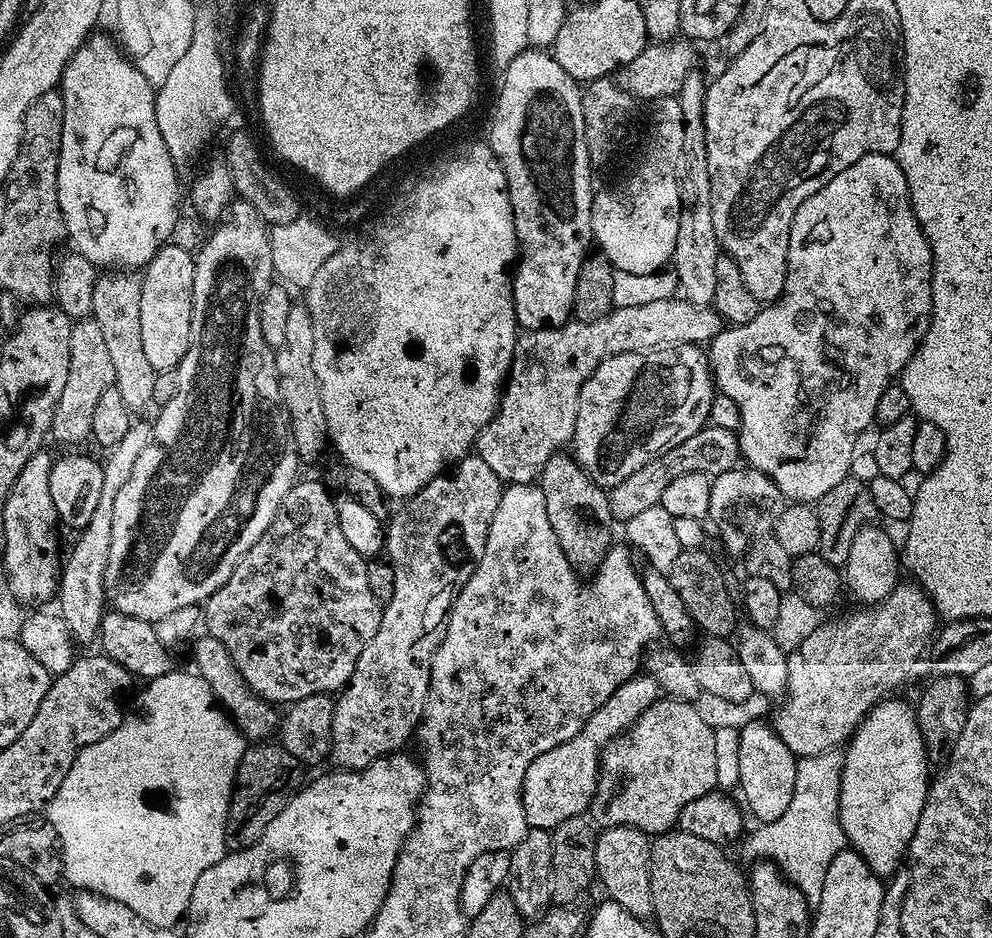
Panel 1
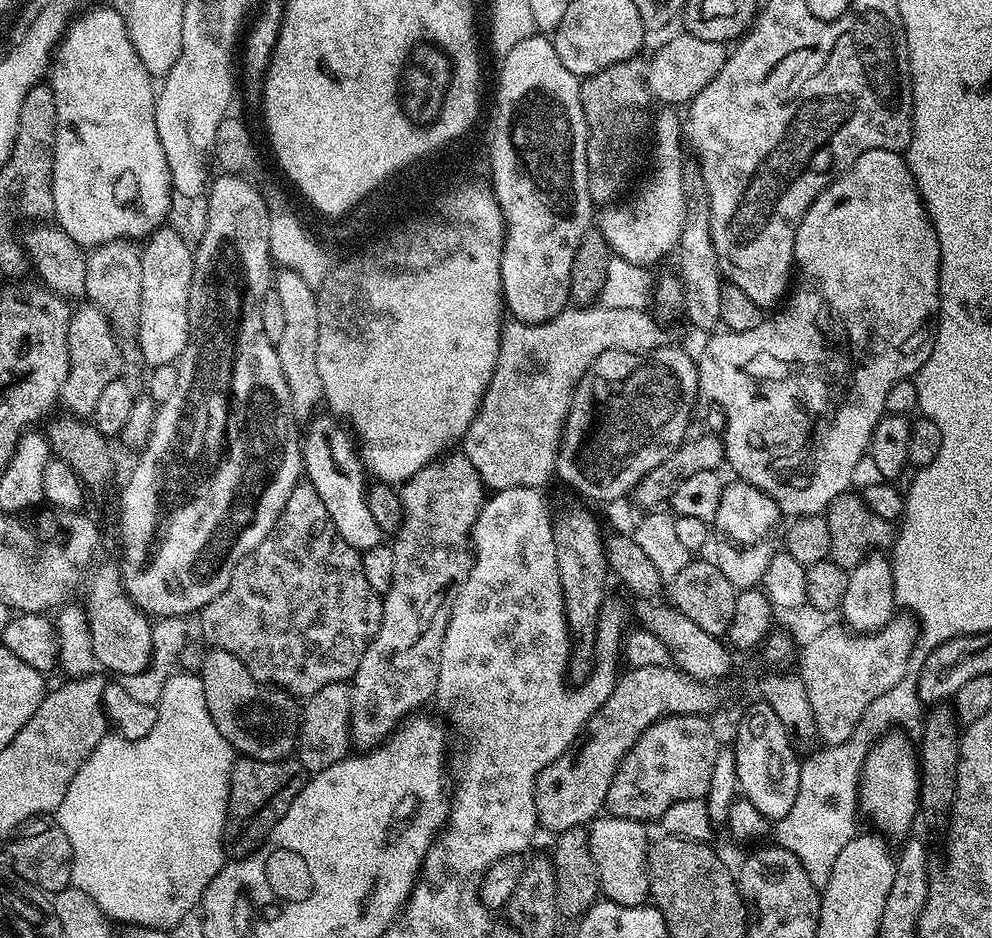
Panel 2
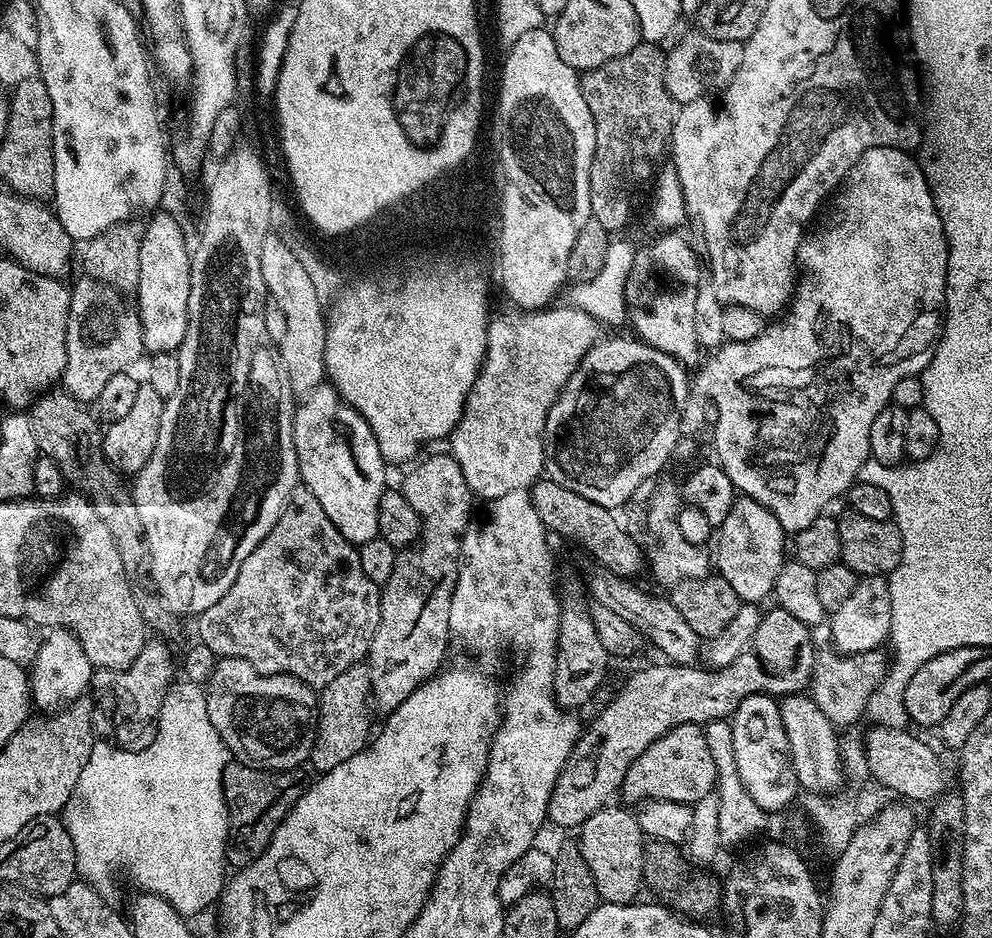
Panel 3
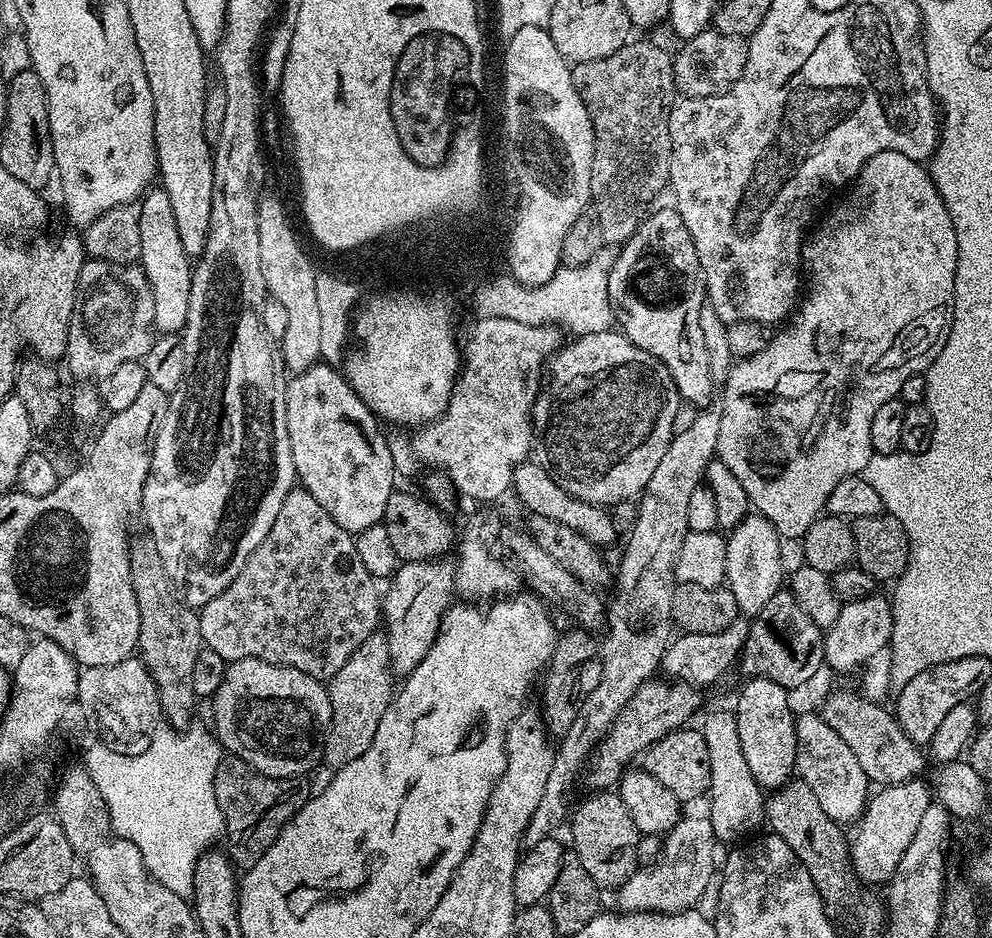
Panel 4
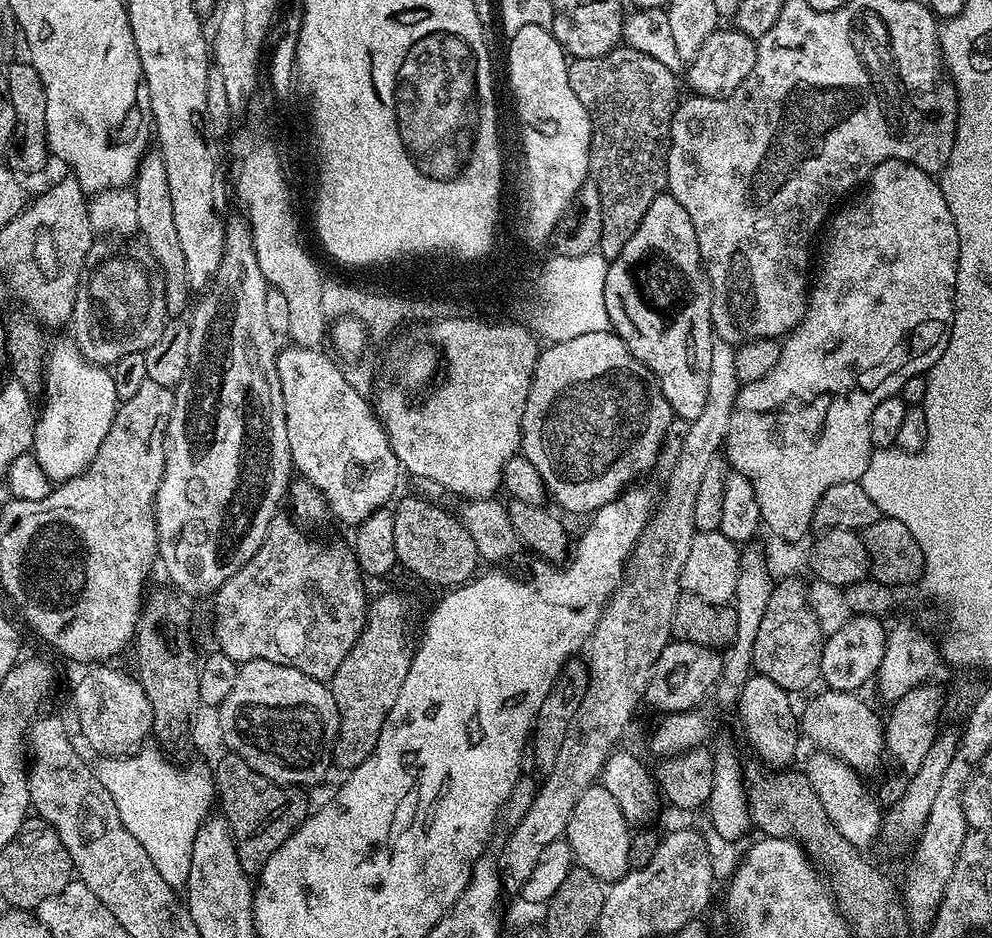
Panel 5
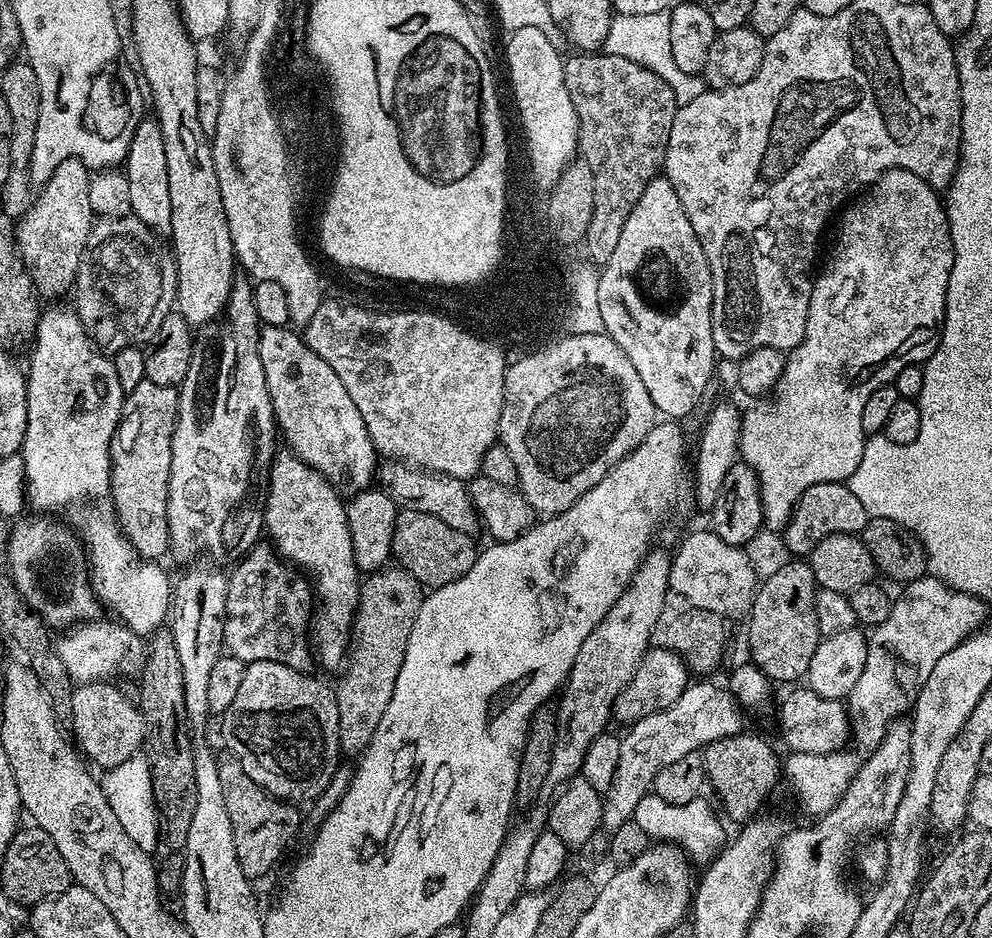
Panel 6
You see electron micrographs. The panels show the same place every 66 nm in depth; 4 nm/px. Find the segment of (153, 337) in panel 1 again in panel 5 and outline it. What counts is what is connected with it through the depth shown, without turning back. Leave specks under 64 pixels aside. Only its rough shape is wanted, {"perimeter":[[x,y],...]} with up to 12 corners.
{"perimeter":[[159,150],[137,166],[138,232],[157,260],[164,307],[190,304],[170,182]]}

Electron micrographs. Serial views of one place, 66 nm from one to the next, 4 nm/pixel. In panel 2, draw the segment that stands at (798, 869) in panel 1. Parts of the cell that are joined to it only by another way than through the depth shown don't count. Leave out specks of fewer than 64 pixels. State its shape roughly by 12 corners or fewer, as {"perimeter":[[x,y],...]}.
{"perimeter":[[907,683],[876,698],[850,738],[801,763],[775,843],[823,889],[857,835],[860,771],[889,730],[915,729]]}

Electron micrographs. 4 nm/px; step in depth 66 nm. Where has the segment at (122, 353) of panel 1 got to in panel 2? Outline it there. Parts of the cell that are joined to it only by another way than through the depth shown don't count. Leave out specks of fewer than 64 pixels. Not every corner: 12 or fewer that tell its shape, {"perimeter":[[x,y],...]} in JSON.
{"perimeter":[[111,240],[87,253],[87,303],[117,340],[135,341],[141,249]]}

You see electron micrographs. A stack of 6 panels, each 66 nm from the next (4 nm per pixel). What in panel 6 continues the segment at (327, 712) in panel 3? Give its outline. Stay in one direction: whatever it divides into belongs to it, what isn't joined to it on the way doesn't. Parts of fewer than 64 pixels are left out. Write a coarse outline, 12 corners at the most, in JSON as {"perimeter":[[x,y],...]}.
{"perimeter":[[399,566],[363,577],[354,643],[334,684],[341,753],[382,722],[421,584]]}

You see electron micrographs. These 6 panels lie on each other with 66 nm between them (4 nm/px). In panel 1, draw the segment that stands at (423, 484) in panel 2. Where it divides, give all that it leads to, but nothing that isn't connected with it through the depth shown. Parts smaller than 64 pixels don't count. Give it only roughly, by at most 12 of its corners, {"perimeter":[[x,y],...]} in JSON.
{"perimeter":[[469,454],[386,524],[394,594],[334,700],[330,760],[420,727],[502,482]]}

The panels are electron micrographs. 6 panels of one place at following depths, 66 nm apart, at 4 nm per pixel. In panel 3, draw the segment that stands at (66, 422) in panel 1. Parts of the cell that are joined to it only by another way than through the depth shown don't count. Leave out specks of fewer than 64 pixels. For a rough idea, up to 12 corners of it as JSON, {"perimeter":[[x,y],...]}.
{"perimeter":[[101,280],[71,285],[63,391],[95,402],[145,355],[140,313]]}

